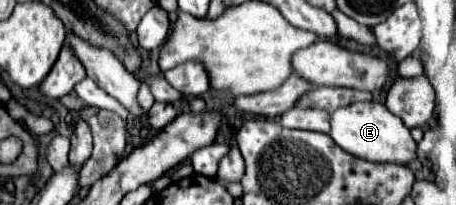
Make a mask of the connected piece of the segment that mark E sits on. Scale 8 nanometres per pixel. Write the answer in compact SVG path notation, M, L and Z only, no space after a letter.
M377 101L351 103L331 113L331 133L329 135L341 149L353 153L355 157L365 157L377 163L393 161L393 163L403 163L403 165L413 161L415 141L409 129L401 121L401 117L393 115L383 103L377 103Z

